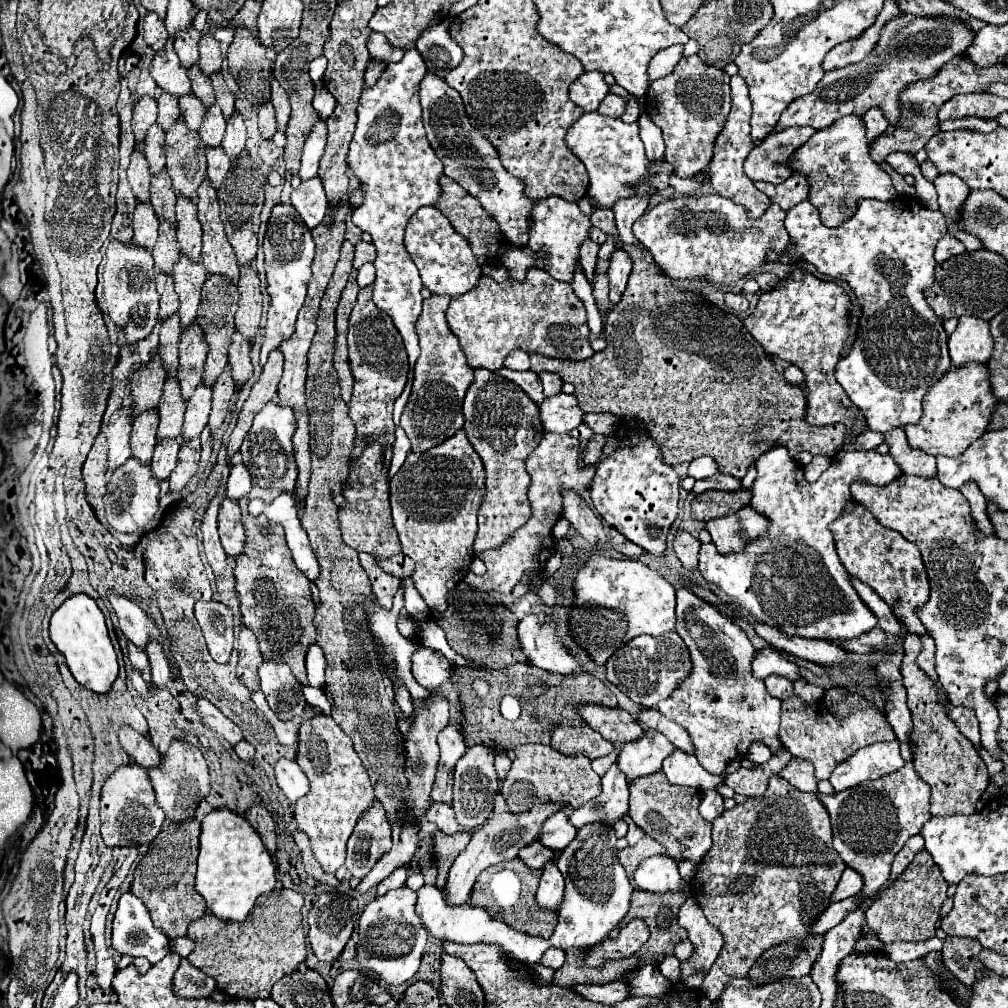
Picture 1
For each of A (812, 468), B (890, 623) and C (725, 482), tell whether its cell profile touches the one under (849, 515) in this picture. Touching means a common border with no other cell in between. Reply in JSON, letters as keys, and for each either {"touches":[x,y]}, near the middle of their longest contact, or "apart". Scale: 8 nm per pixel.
{"A":"apart","B":{"touches":[876,593]},"C":"apart"}

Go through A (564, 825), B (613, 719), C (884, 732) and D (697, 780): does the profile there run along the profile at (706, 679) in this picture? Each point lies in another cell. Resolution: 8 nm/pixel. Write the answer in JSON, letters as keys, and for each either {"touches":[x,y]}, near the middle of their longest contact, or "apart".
{"A":"apart","B":"apart","C":{"touches":[779,725]},"D":{"touches":[706,769]}}

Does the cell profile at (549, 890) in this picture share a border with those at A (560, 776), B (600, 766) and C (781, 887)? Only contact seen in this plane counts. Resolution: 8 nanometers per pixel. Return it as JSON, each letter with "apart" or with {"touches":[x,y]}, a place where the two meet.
{"A":"apart","B":"apart","C":"apart"}

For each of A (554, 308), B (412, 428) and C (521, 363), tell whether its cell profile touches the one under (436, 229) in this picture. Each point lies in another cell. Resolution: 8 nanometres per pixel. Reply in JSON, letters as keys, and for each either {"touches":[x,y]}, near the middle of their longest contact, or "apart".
{"A":{"touches":[470,290]},"B":{"touches":[443,295]},"C":"apart"}

